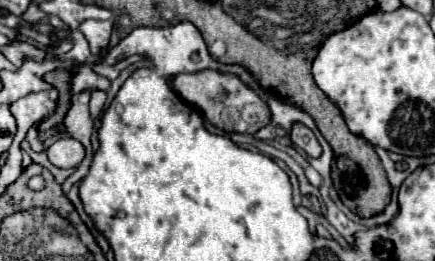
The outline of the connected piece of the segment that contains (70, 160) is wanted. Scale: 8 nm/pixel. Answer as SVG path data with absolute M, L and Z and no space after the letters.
M60 138L46 150L46 154L58 168L76 168L84 160L84 146L74 138Z

